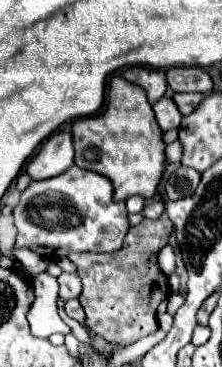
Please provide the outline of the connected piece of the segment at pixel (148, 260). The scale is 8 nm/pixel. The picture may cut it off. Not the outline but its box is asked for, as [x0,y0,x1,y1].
[70,216,172,346]

